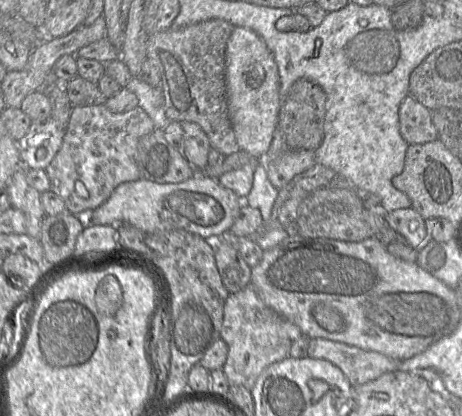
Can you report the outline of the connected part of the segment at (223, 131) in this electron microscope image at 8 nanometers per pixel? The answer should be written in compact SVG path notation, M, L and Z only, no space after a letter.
M216 18L181 29L168 29L149 35L147 38L147 58L153 60L160 71L162 91L165 97L165 114L168 122L190 121L198 124L206 133L211 148L223 153L225 156L240 151L228 115L225 75L227 41L234 27L231 23Z

